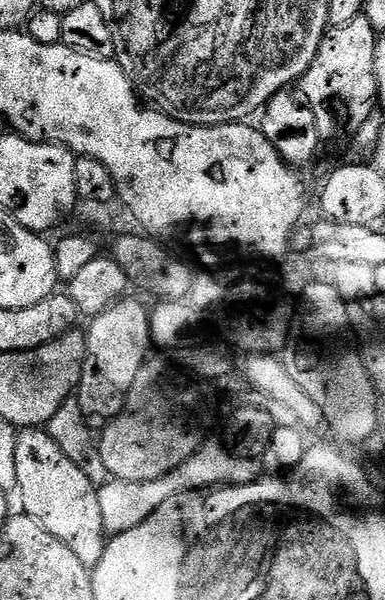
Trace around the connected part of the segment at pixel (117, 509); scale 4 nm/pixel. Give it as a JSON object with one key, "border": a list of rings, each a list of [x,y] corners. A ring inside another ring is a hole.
{"border":[[[202,441],[201,447],[191,455],[179,468],[167,472],[167,476],[159,476],[159,480],[146,482],[118,482],[110,480],[99,489],[99,505],[103,511],[103,528],[106,535],[112,536],[131,532],[131,528],[139,528],[147,516],[154,514],[167,500],[180,494],[204,492],[219,486],[242,486],[256,482],[262,477],[263,467],[256,458],[240,458],[220,441]]]}

